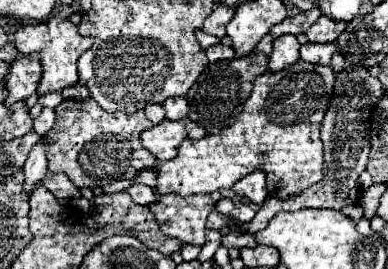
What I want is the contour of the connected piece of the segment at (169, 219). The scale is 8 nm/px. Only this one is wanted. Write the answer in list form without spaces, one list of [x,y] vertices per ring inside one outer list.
[[[216,190],[212,194],[196,194],[196,196],[164,194],[156,200],[156,204],[150,204],[148,208],[156,216],[160,230],[166,236],[178,238],[186,244],[202,246],[206,216],[214,210],[220,198],[232,196],[234,196],[232,190]]]

